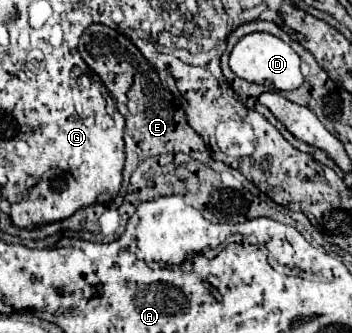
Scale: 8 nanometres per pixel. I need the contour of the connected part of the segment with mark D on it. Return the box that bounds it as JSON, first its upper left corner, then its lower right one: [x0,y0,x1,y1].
[230,33,304,91]

